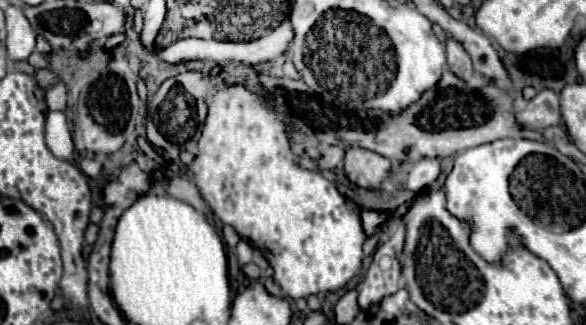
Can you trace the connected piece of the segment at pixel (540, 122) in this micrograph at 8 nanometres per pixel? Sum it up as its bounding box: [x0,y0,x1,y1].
[515,89,561,131]

